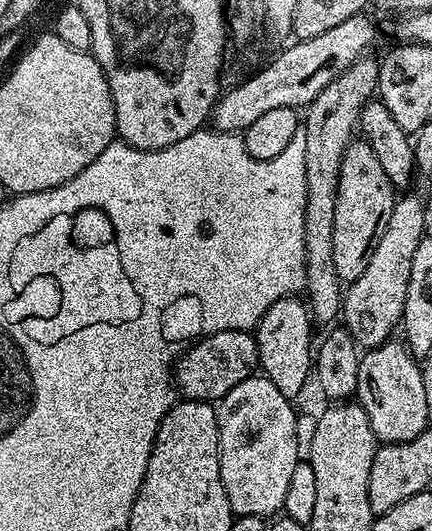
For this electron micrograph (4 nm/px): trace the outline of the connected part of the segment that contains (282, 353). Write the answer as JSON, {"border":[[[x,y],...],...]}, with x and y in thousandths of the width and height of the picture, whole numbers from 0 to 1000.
{"border":[[[676,559],[632,567],[623,589],[604,597],[600,614],[588,618],[590,648],[600,659],[600,691],[662,751],[681,753],[725,706],[725,646],[720,653],[720,616],[725,603],[708,569]]]}

